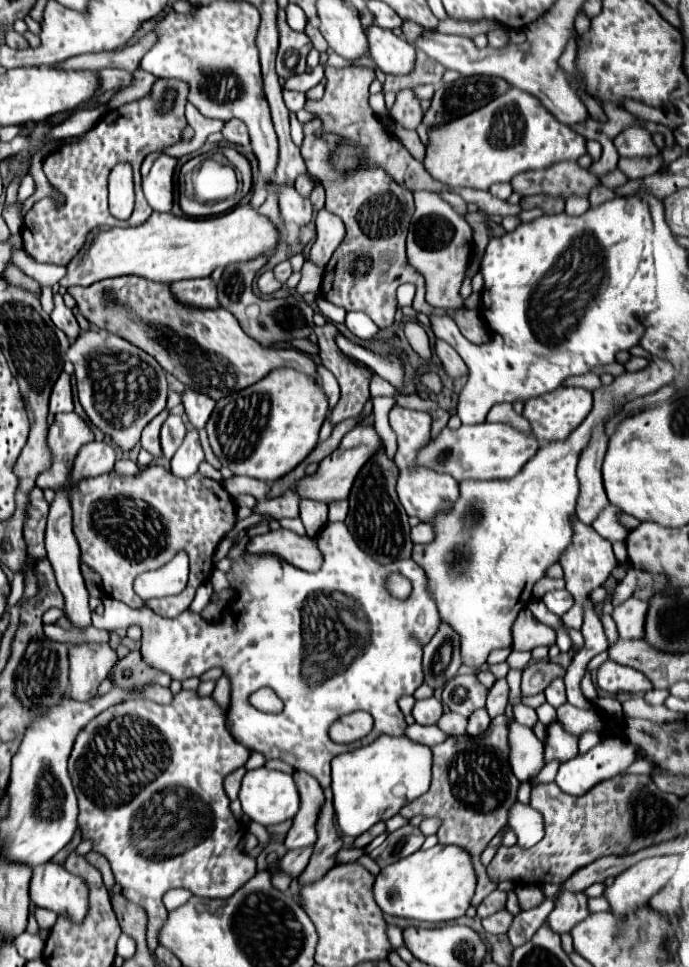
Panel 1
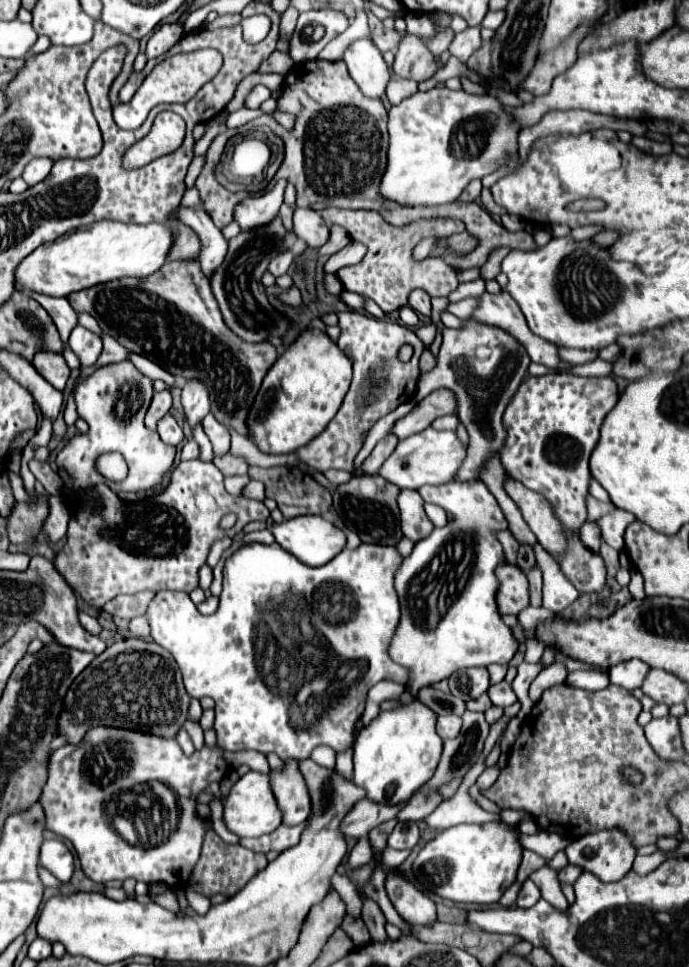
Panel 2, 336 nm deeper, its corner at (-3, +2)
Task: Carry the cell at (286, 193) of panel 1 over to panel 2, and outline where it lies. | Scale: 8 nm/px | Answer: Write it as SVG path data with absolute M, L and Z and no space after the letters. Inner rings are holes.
M296 209L294 211L294 233L296 237L304 239L310 249L320 249L330 237L330 227L324 223L318 211Z

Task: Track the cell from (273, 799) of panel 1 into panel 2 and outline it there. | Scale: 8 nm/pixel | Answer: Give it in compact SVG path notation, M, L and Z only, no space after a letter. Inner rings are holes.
M248 771L244 777L240 777L232 785L232 789L224 801L224 823L226 823L228 831L232 831L238 837L262 837L262 835L272 833L282 823L282 813L276 807L276 799L270 791L268 775Z

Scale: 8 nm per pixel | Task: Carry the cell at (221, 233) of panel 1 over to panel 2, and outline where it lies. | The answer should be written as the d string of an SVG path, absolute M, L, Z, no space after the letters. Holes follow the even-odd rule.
M98 221L86 229L78 229L68 237L40 245L32 255L24 257L14 273L16 289L36 291L50 297L66 297L68 293L94 287L98 283L122 277L148 277L164 265L172 245L172 229L162 223L124 225L120 221Z

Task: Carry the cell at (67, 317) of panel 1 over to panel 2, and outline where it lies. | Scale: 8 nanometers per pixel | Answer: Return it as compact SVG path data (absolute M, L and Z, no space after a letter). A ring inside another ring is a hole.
M78 325L68 339L68 347L80 359L80 367L90 367L96 363L98 355L102 353L102 339Z

